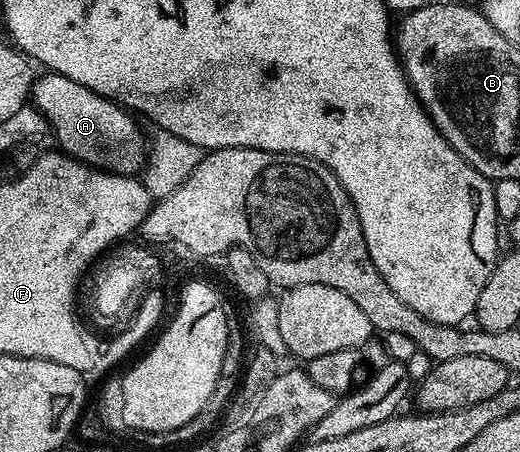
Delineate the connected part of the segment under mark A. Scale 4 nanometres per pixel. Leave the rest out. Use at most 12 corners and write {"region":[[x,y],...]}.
{"region":[[49,71],[32,105],[57,148],[96,169],[144,165],[135,118]]}

